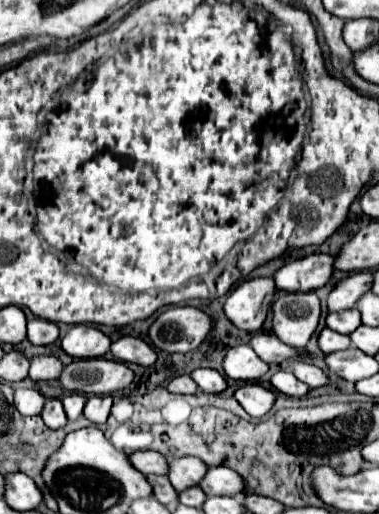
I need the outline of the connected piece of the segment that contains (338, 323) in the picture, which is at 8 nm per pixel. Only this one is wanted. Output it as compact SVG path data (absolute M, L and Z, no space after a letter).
M351 308L345 312L331 312L327 316L327 328L339 332L339 334L351 334L361 326L361 318L359 318L359 310Z

